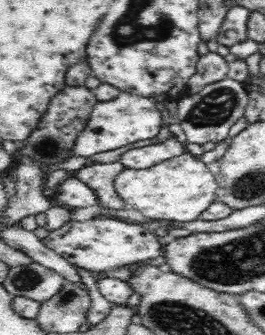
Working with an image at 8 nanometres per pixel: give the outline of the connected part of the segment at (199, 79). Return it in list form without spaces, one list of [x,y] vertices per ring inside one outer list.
[[[212,51],[199,56],[196,63],[196,73],[187,81],[187,94],[198,93],[205,85],[226,79],[228,61],[220,54]]]

